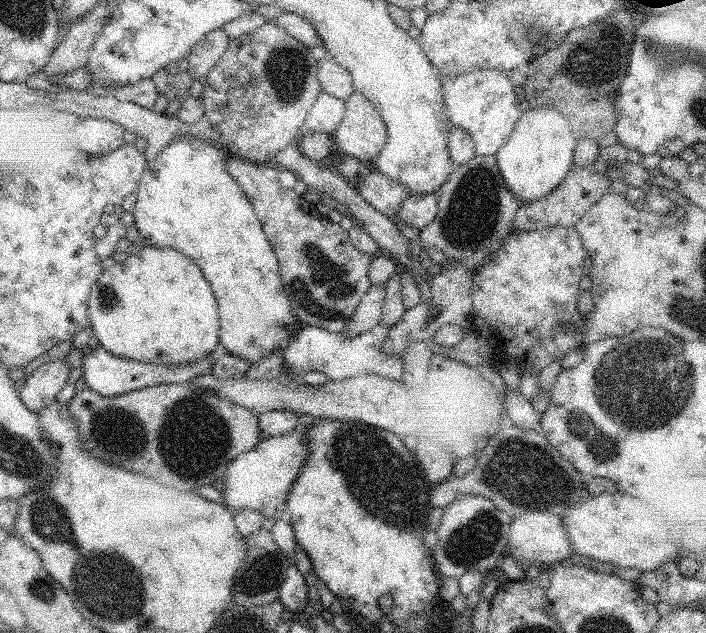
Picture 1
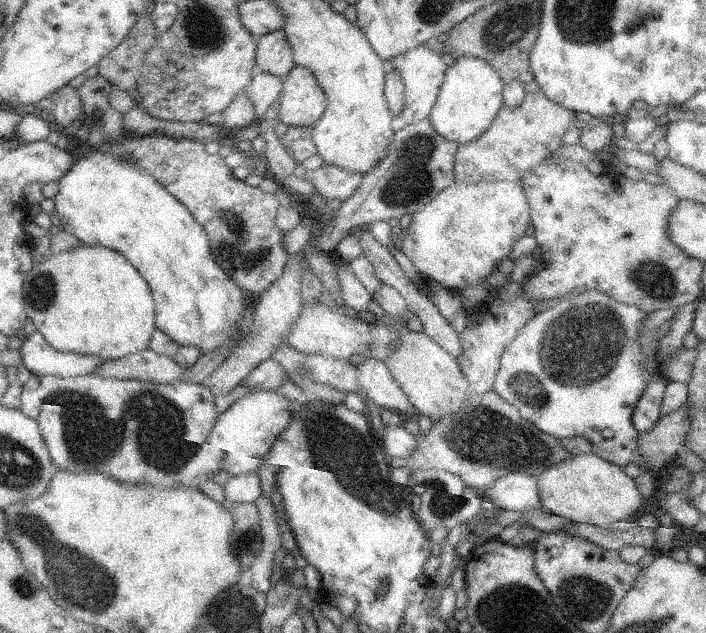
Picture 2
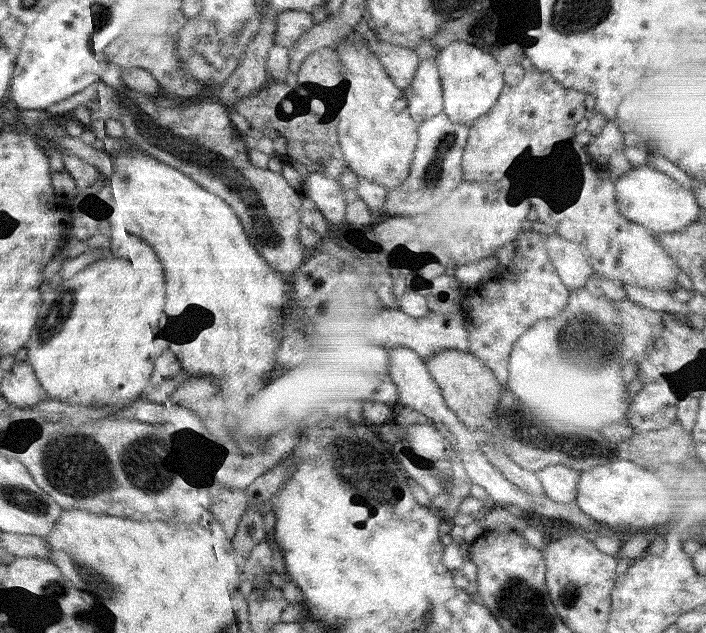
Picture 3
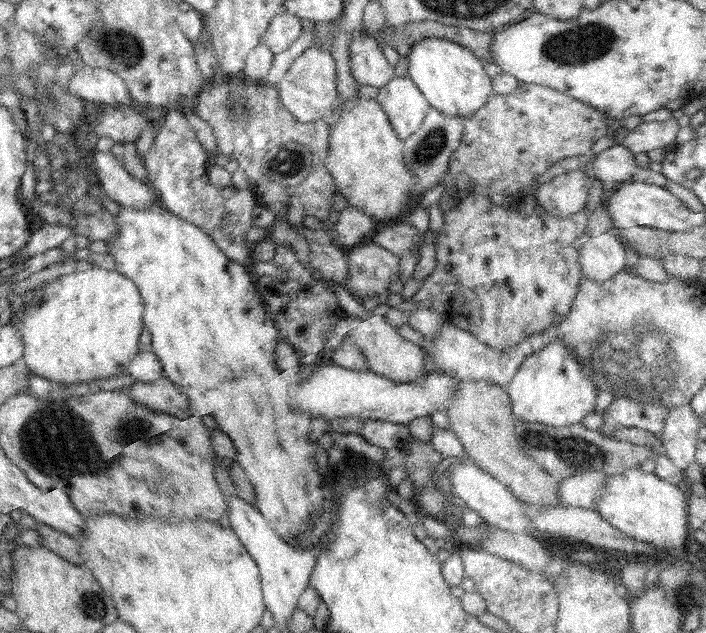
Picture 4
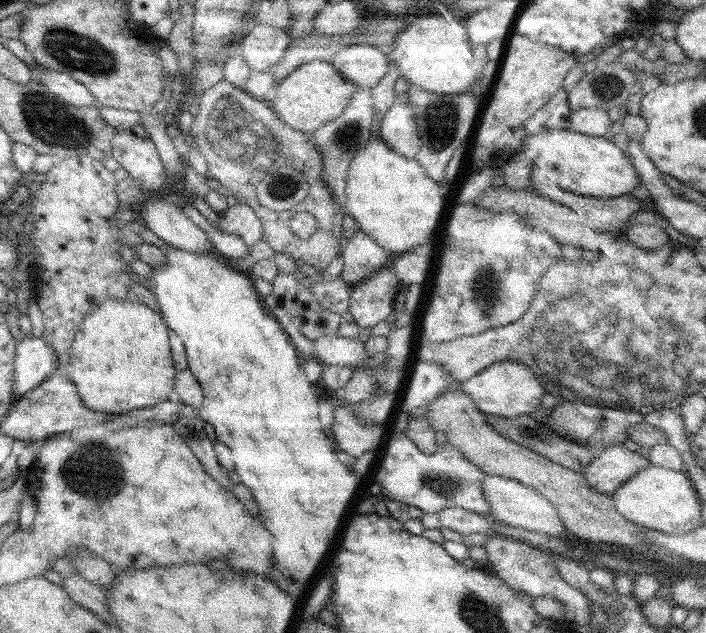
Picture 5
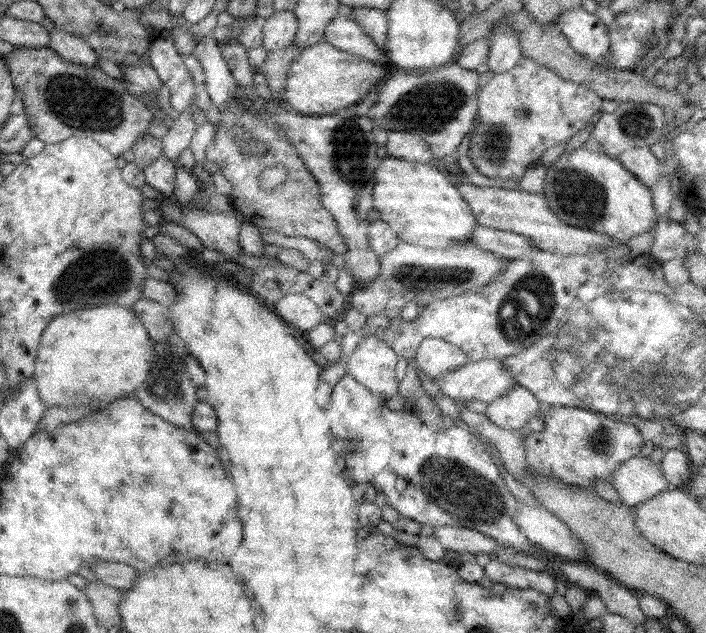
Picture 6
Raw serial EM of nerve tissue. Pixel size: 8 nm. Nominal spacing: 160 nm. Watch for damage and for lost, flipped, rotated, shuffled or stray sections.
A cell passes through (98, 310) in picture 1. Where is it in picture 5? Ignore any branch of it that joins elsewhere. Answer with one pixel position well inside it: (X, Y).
(124, 355)

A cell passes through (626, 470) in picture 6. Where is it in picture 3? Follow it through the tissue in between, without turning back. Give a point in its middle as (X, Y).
(558, 482)

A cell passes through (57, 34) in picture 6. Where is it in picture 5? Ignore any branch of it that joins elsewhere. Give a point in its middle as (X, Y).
(67, 90)

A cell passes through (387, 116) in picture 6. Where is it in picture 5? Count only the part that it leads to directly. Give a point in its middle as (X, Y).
(445, 122)

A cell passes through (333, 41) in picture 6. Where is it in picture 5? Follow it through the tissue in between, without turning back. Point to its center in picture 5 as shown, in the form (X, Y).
(364, 67)

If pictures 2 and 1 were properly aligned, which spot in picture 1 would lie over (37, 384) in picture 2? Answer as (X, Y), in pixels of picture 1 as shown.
(81, 396)

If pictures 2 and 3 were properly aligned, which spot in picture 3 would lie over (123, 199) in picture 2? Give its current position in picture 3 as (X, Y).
(159, 177)

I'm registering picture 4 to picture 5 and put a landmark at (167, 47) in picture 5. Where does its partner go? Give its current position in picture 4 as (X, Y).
(187, 25)

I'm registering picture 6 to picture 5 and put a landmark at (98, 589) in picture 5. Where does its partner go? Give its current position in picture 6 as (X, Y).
(84, 575)

